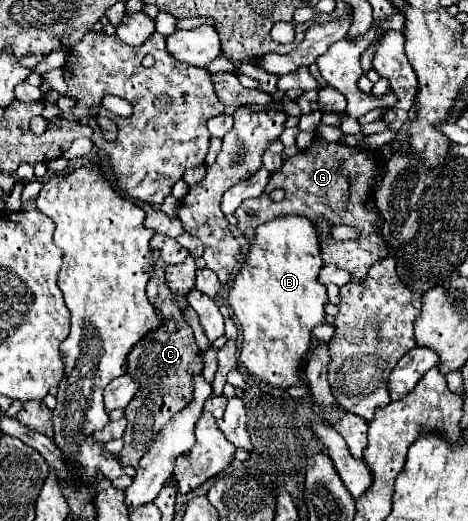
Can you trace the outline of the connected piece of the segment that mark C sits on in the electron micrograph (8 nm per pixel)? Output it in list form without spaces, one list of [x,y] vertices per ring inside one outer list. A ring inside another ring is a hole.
[[[155,266],[151,272],[147,282],[147,296],[149,302],[159,310],[161,326],[145,334],[127,356],[127,374],[133,378],[133,382],[139,382],[139,390],[133,396],[133,402],[129,402],[129,406],[123,410],[127,430],[123,434],[125,446],[119,454],[121,466],[137,466],[169,418],[189,404],[193,398],[193,374],[203,370],[203,354],[197,348],[193,330],[183,320],[183,310],[180,308],[189,305],[187,297],[178,296],[167,286],[161,266]],[[171,304],[175,306],[172,317]]]

